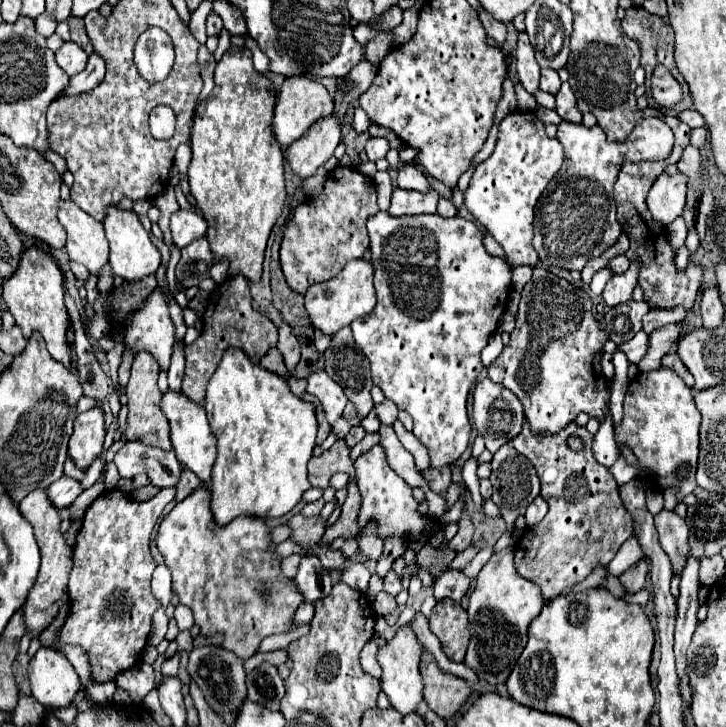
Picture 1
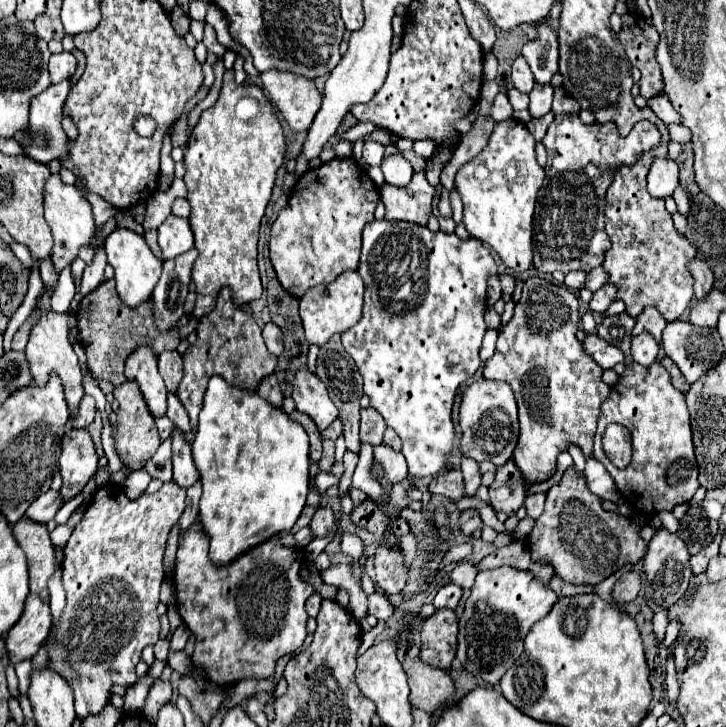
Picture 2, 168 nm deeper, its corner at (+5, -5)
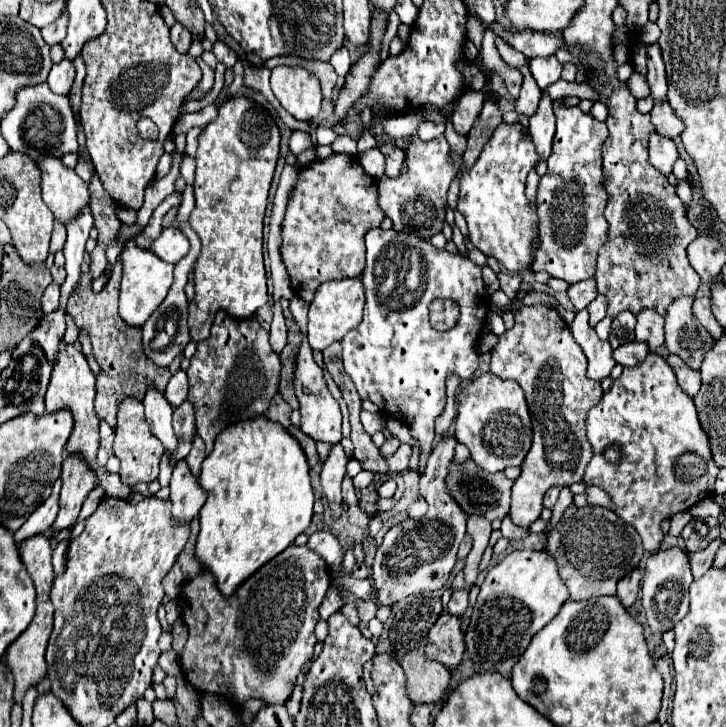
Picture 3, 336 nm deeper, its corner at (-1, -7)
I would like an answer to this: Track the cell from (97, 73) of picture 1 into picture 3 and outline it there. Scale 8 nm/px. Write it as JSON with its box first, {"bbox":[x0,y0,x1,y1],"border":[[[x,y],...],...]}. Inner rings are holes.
{"bbox":[1,84,77,162],"border":[[[47,84],[29,86],[17,94],[17,104],[7,118],[1,122],[3,138],[7,140],[11,150],[29,154],[35,162],[53,156],[63,158],[69,152],[77,152],[77,128],[73,110],[69,106],[69,98],[61,94],[53,94]]]}

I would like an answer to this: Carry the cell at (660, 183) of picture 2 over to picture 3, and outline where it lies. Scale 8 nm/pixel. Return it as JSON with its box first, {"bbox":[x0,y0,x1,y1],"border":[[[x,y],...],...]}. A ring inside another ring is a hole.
{"bbox":[649,134,679,176],"border":[[[651,134],[649,142],[649,162],[663,174],[669,176],[673,170],[675,160],[679,158],[677,146],[671,138],[663,138],[659,134]]]}

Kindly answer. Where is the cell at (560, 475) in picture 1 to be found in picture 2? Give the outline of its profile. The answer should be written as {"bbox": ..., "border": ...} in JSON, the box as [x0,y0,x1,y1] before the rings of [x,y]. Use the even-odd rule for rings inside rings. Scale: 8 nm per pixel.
{"bbox":[527,468,647,586],"border":[[[569,468],[563,478],[553,482],[547,490],[545,510],[537,518],[527,544],[533,562],[549,558],[555,572],[575,586],[597,586],[625,564],[639,562],[647,552],[639,526],[625,522],[615,512],[605,512],[601,500],[587,490],[585,478],[575,474],[573,468]]]}

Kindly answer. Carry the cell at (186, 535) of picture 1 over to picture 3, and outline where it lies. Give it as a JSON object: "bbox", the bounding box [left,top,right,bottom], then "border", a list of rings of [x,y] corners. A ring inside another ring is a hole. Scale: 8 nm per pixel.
{"bbox":[179,546,331,704],"border":[[[289,546],[253,576],[249,576],[233,596],[225,598],[209,570],[201,570],[193,580],[185,582],[179,596],[181,616],[189,628],[189,640],[181,654],[181,668],[187,682],[197,692],[213,692],[229,698],[235,704],[243,704],[247,698],[263,698],[269,704],[285,704],[291,696],[293,684],[305,662],[311,660],[315,648],[313,628],[319,620],[319,604],[331,584],[327,564],[307,546]]]}

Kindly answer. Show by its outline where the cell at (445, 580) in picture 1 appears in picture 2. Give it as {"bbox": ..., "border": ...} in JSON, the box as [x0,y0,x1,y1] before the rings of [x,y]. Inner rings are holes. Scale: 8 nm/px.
{"bbox":[433,582,461,610],"border":[[[451,582],[451,584],[443,586],[443,588],[437,592],[433,604],[435,604],[437,610],[441,610],[441,608],[451,608],[451,610],[453,610],[453,608],[459,604],[459,600],[461,600],[461,588]]]}

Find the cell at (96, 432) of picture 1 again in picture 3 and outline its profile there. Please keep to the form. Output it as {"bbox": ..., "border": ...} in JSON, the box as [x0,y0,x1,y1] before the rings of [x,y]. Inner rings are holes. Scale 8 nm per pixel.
{"bbox":[53,454,97,530],"border":[[[69,454],[63,460],[61,480],[63,480],[61,508],[59,508],[53,530],[69,528],[75,522],[75,518],[79,516],[87,494],[97,486],[95,472],[87,466],[85,458],[79,454]]]}

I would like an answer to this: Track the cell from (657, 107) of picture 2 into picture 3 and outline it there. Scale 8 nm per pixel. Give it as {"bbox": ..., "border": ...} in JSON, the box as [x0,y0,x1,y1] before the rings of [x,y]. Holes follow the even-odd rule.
{"bbox":[647,44,667,102],"border":[[[651,44],[649,46],[649,58],[647,58],[647,82],[651,88],[651,98],[655,102],[665,102],[667,100],[667,78],[665,78],[665,64],[661,58],[661,50],[659,44]]]}

